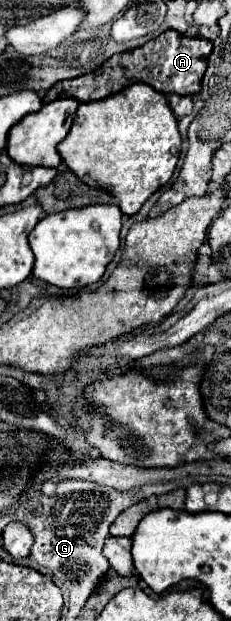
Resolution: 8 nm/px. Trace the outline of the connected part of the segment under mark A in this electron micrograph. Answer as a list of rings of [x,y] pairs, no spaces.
[[[174,29],[164,31],[156,39],[148,41],[142,47],[136,47],[126,53],[118,53],[110,57],[100,69],[94,73],[60,81],[56,83],[50,93],[46,93],[44,103],[56,101],[60,97],[74,97],[78,101],[96,101],[110,97],[132,83],[148,83],[160,93],[178,93],[178,95],[194,95],[200,91],[200,83],[208,65],[208,55],[212,53],[212,43],[202,37],[186,37]]]

